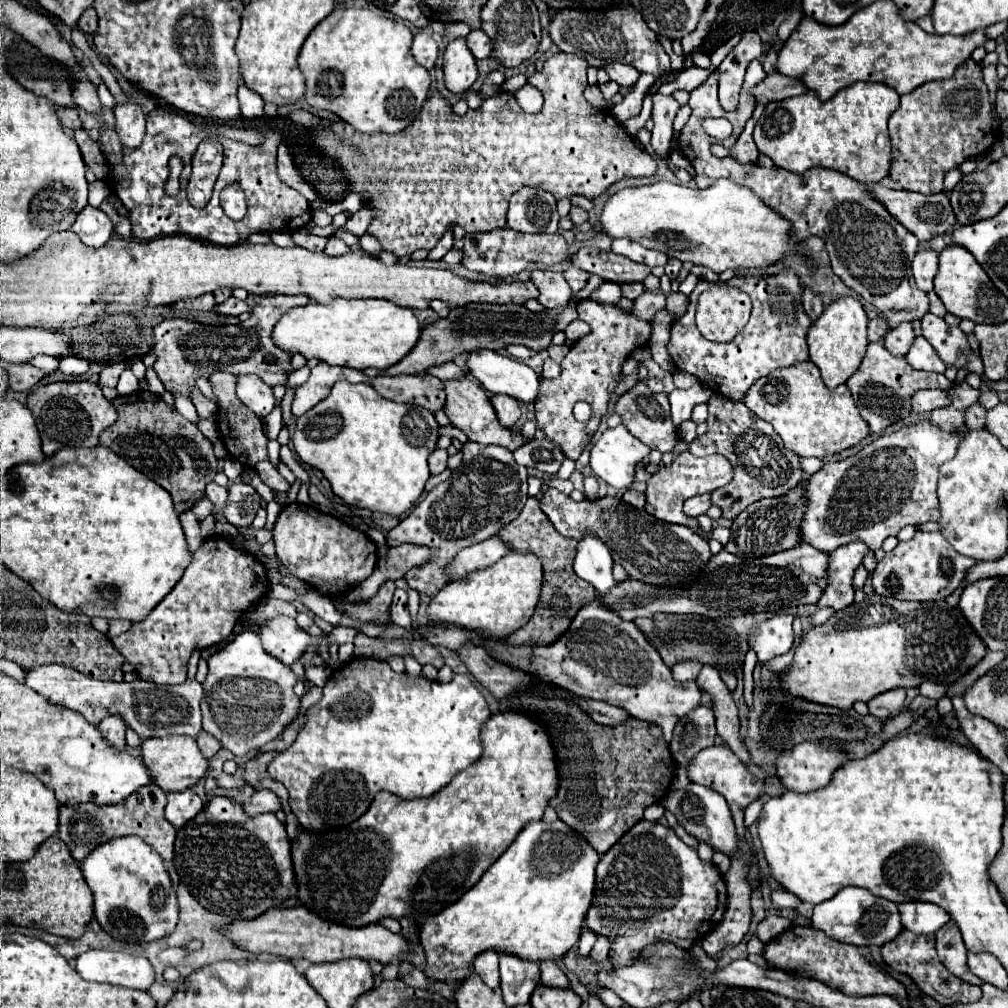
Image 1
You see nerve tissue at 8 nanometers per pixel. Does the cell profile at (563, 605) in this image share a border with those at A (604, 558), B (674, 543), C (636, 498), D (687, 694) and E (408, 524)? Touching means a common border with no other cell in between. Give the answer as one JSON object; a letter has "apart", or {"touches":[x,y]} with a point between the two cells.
{"A":{"touches":[577,574]},"B":{"touches":[552,522]},"C":"apart","D":{"touches":[552,642]},"E":{"touches":[514,518]}}

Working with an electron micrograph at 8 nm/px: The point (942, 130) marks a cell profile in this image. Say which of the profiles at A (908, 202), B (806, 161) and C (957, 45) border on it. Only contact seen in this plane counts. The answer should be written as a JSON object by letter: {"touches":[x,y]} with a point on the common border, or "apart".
{"A":{"touches":[921,193]},"B":{"touches":[889,135]},"C":{"touches":[937,79]}}

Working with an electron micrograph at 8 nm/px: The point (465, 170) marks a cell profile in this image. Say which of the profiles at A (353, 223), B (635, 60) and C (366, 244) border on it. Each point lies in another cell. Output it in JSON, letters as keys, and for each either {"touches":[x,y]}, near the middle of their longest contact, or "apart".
{"A":{"touches":[371,219]},"B":{"touches":[575,53]},"C":{"touches":[376,239]}}

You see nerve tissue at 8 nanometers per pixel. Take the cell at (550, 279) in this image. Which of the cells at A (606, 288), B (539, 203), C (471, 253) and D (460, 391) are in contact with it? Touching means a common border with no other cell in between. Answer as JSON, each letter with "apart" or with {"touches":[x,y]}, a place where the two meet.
{"A":"apart","B":"apart","C":{"touches":[540,267]},"D":"apart"}

